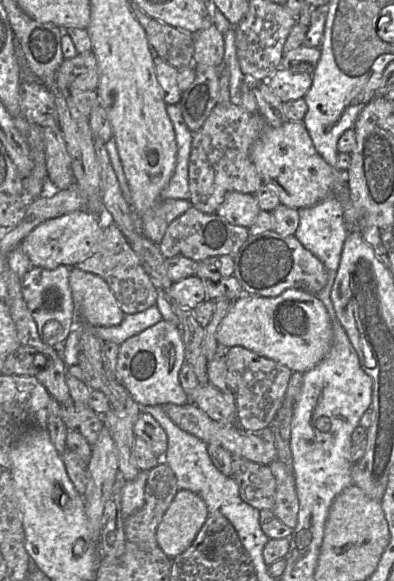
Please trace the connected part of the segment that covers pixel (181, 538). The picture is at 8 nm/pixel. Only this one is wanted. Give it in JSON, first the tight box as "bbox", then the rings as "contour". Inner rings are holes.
{"bbox":[157,489,208,559],"contour":[[[179,489],[157,526],[158,547],[170,559],[183,553],[192,544],[208,515],[206,503],[199,495]]]}

